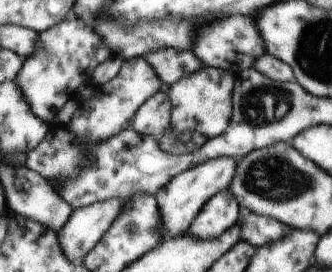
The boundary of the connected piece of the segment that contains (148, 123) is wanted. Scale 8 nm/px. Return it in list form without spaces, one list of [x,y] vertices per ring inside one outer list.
[[[158,91],[141,103],[140,110],[133,115],[129,128],[135,133],[159,137],[169,126],[169,99],[167,94]]]

